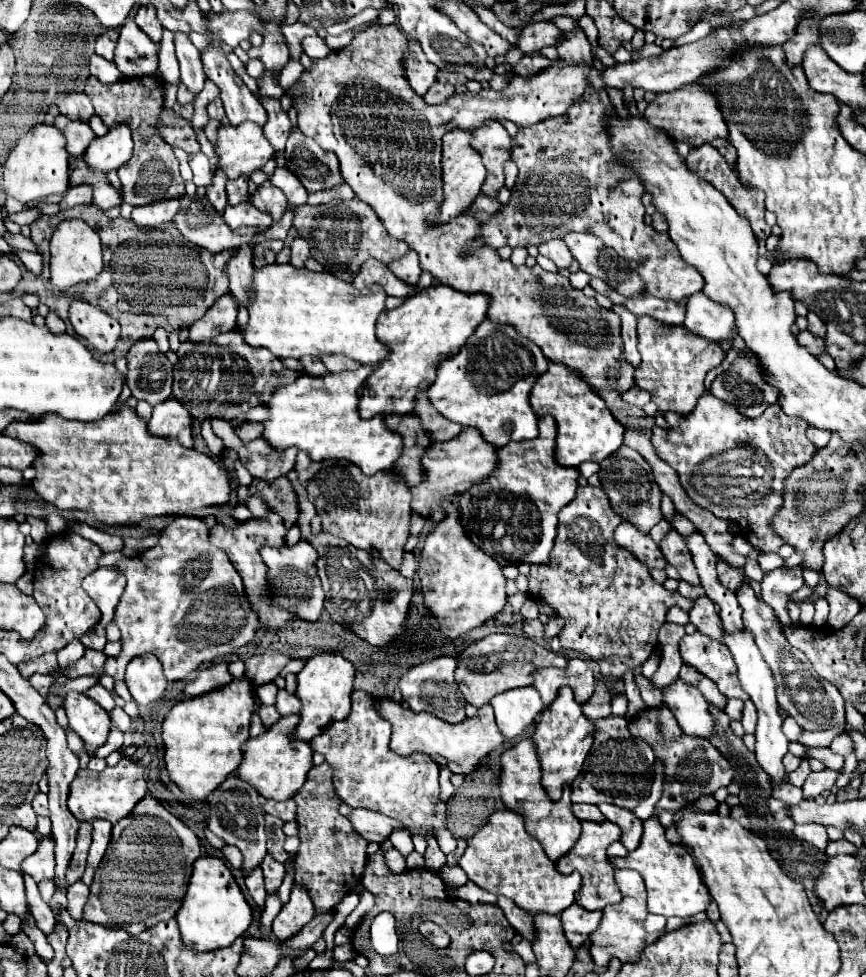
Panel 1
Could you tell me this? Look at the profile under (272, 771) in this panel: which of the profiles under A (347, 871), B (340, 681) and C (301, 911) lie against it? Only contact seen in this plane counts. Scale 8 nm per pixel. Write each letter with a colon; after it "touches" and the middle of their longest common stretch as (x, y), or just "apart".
A: touches (304, 782)
B: touches (294, 731)
C: apart

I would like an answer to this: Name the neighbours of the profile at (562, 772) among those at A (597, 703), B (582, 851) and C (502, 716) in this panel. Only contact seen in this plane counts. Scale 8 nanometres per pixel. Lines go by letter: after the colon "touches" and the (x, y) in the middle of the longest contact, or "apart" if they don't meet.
A: touches (586, 715)
B: apart
C: touches (540, 715)

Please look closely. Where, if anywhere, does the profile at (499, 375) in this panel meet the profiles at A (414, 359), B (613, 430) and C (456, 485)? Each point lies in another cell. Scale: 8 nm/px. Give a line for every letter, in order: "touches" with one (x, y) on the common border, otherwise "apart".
A: touches (453, 355)
B: touches (532, 388)
C: touches (482, 436)

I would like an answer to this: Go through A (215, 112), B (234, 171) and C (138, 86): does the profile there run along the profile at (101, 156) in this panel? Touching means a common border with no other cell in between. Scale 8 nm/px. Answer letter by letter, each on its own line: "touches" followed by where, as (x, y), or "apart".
A: apart
B: apart
C: touches (132, 140)

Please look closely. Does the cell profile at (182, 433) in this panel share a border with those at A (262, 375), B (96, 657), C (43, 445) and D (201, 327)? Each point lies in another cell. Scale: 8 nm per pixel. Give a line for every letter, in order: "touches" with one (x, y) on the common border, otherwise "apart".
A: touches (178, 400)
B: apart
C: touches (166, 436)
D: apart

